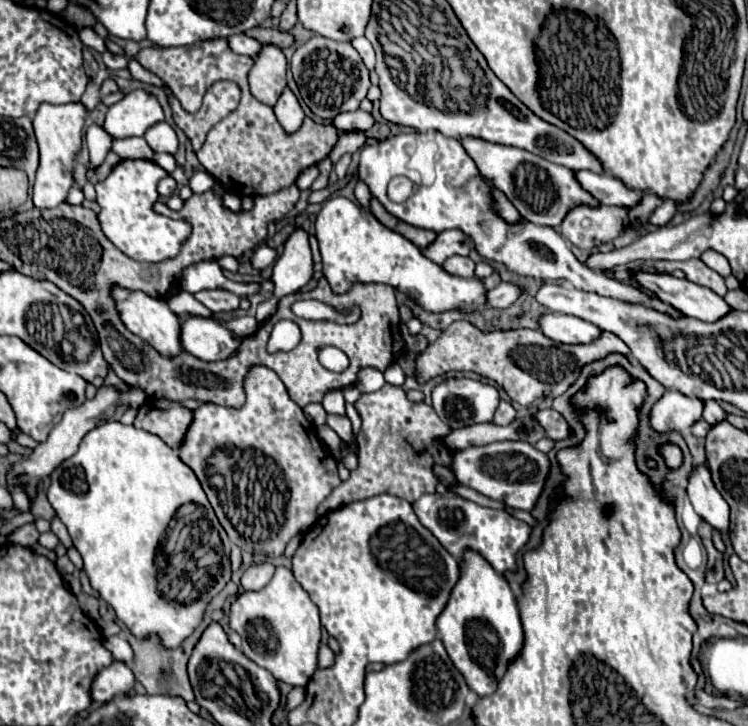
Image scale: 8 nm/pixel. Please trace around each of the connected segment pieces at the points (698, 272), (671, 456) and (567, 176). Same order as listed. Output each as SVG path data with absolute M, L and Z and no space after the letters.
M695 259L695 261L655 261L655 269L667 271L667 273L681 269L681 271L685 271L689 281L703 285L703 287L709 287L711 291L715 291L721 297L727 293L723 277L717 275L713 269L709 269L701 259Z
M663 445L663 449L661 449L661 453L663 453L663 457L665 457L665 463L669 465L669 467L679 467L681 465L681 451L677 449L677 447L673 447L673 445Z
M467 137L461 143L469 153L469 157L475 161L481 175L485 175L497 189L501 189L509 197L509 201L517 207L517 211L531 223L557 229L573 207L579 205L599 207L599 201L577 183L575 173L567 167L549 163L547 159L541 159L539 155L533 155L525 149L497 145L483 139Z

